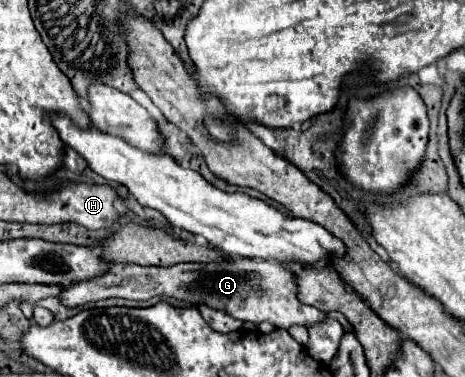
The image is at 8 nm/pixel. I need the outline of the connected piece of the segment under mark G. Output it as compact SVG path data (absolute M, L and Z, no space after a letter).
M231 257L227 261L209 261L209 263L177 263L173 267L155 267L155 265L125 265L117 271L105 273L103 277L95 277L89 281L71 283L63 289L61 301L67 307L85 305L91 301L107 299L107 297L123 297L135 301L147 301L157 295L167 295L179 299L187 305L199 307L201 303L225 311L233 319L263 323L269 321L279 329L289 329L293 325L315 325L327 319L315 307L303 305L297 299L299 285L295 273L279 265L279 261L259 261L249 257Z

